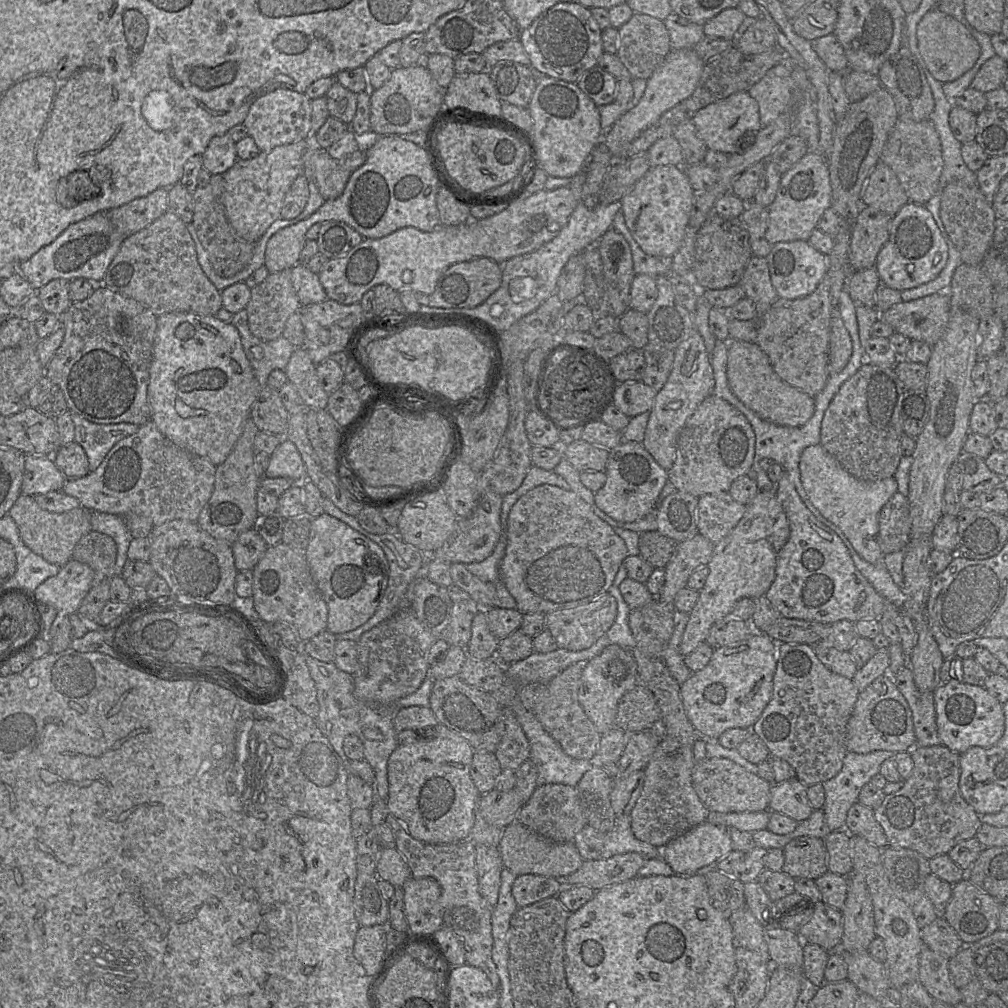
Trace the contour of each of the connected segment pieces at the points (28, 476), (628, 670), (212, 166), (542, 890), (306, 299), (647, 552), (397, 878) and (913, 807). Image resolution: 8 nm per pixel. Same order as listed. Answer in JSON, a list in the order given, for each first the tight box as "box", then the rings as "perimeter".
[{"box":[21,455,66,497],"perimeter":[[[25,455],[21,494],[34,497],[50,491],[61,491],[66,479],[52,457]]]},{"box":[578,644,637,735],"perimeter":[[[609,644],[600,654],[586,662],[580,679],[578,699],[584,712],[601,735],[616,728],[615,717],[618,702],[637,684],[637,664],[629,649],[617,644]]]},{"box":[201,135,238,175],"perimeter":[[[228,135],[213,137],[201,155],[202,166],[211,175],[223,174],[238,160],[236,143]]]},{"box":[511,874,562,908],"perimeter":[[[523,874],[516,876],[511,892],[520,908],[545,898],[557,896],[561,889],[562,882],[557,878]]]},{"box":[291,263,329,308],"perimeter":[[[298,263],[291,268],[291,278],[301,308],[329,299],[319,281],[318,274],[310,271],[305,264]]]},{"box":[639,530,677,568],"perimeter":[[[657,530],[639,533],[639,555],[653,568],[664,568],[674,556],[677,544]]]},{"box":[376,847,411,888],"perimeter":[[[395,847],[380,848],[376,863],[376,876],[378,879],[389,882],[395,888],[399,888],[411,877],[411,872],[406,861]]]},{"box":[874,744,982,859],"perimeter":[[[943,744],[915,746],[910,752],[914,762],[910,776],[897,792],[885,796],[874,815],[884,830],[888,847],[911,849],[932,859],[948,854],[961,841],[976,838],[982,821],[960,791],[961,753]]]}]

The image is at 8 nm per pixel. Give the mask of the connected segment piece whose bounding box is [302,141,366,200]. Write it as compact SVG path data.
M310 141L304 153L303 175L313 181L325 200L342 194L352 175L366 160L365 149L359 149L343 158L332 158L326 149Z

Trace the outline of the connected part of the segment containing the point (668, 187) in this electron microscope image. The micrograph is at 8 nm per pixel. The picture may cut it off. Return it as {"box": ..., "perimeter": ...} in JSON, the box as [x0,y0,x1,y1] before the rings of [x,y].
{"box":[621,166,695,259],"perimeter":[[[682,166],[651,167],[623,196],[621,211],[632,237],[648,255],[671,259],[681,246],[695,199]]]}

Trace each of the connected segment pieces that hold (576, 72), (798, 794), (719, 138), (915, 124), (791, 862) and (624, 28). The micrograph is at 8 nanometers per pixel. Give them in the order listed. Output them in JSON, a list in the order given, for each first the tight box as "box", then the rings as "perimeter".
[{"box":[519,1,604,83],"perimeter":[[[577,1],[557,3],[540,14],[532,24],[521,30],[519,40],[530,58],[531,65],[545,76],[576,83],[582,74],[595,66],[604,53],[602,30],[592,16],[590,9]]]},{"box":[769,778,814,822],"perimeter":[[[797,778],[772,784],[769,810],[786,815],[797,822],[806,820],[814,810],[808,800],[807,787]]]},{"box":[692,91,762,155],"perimeter":[[[747,91],[733,93],[725,99],[705,106],[693,115],[692,122],[708,149],[727,155],[743,152],[754,142],[757,132],[762,127],[758,103]]]},{"box":[880,118,943,205],"perimeter":[[[898,118],[883,146],[880,162],[893,170],[910,202],[922,205],[928,202],[938,190],[939,179],[943,170],[941,141],[931,120],[914,121]]]},{"box":[783,836,828,880],"perimeter":[[[801,836],[784,848],[783,871],[793,878],[816,880],[828,871],[825,840],[813,836]]]},{"box":[617,13,671,79],"perimeter":[[[634,13],[618,28],[617,57],[632,78],[648,79],[671,51],[670,36],[663,21],[646,14]]]}]

